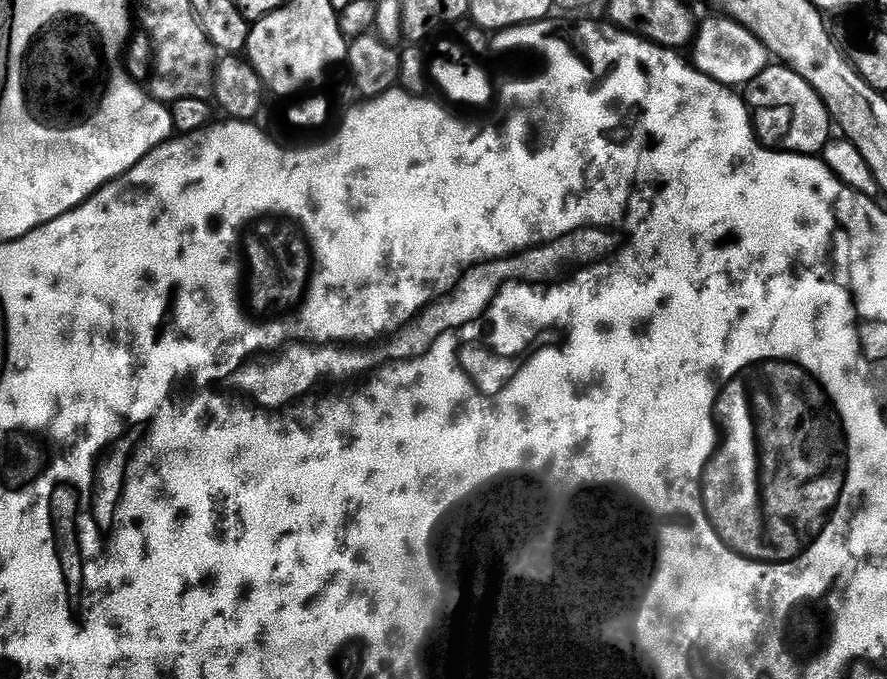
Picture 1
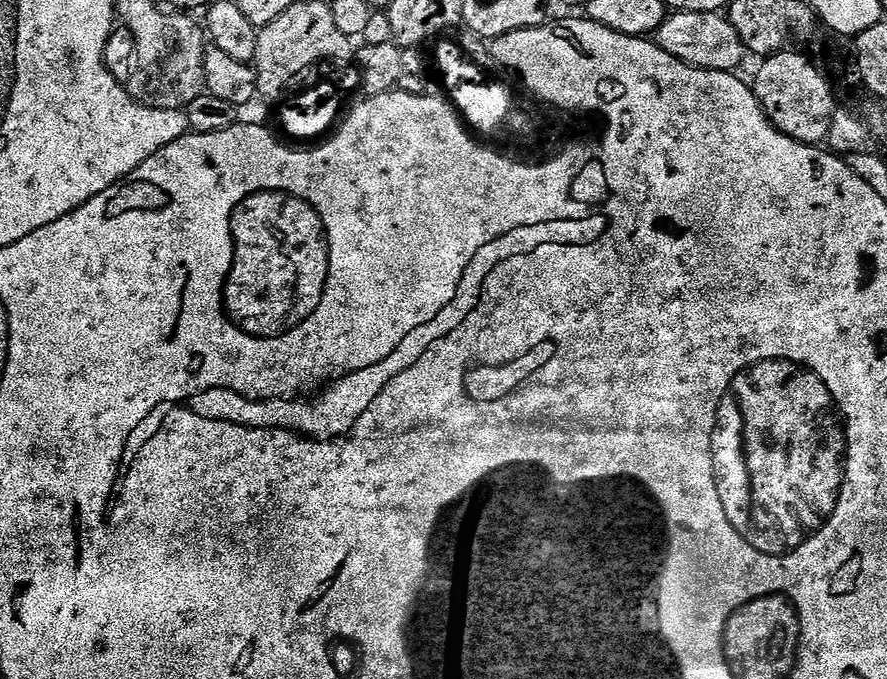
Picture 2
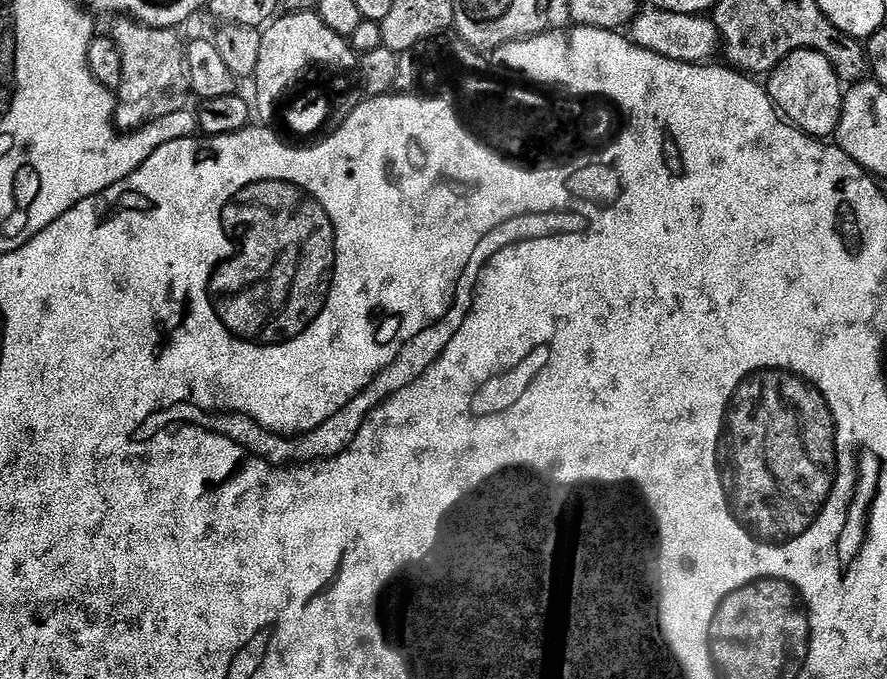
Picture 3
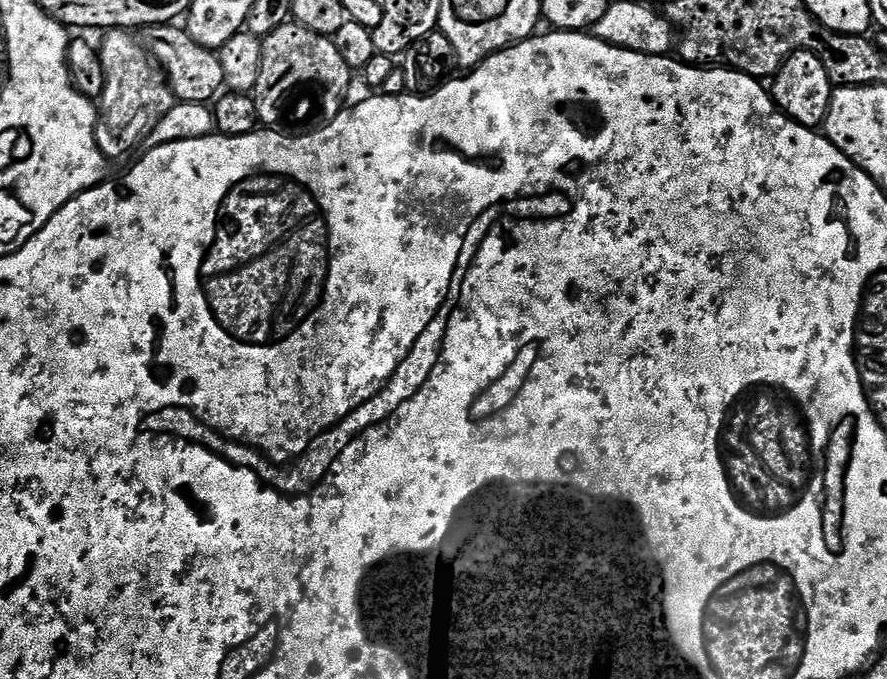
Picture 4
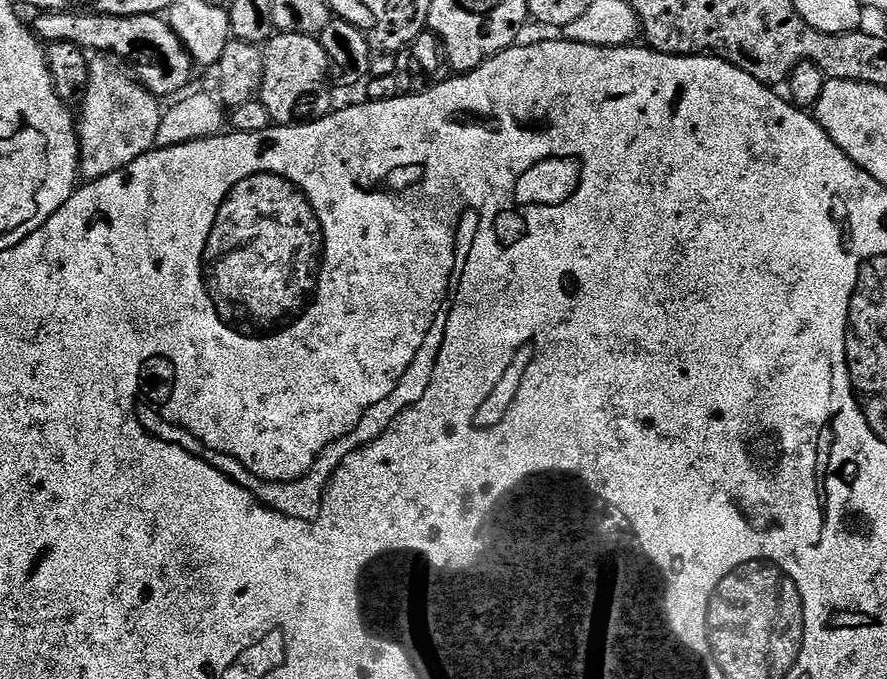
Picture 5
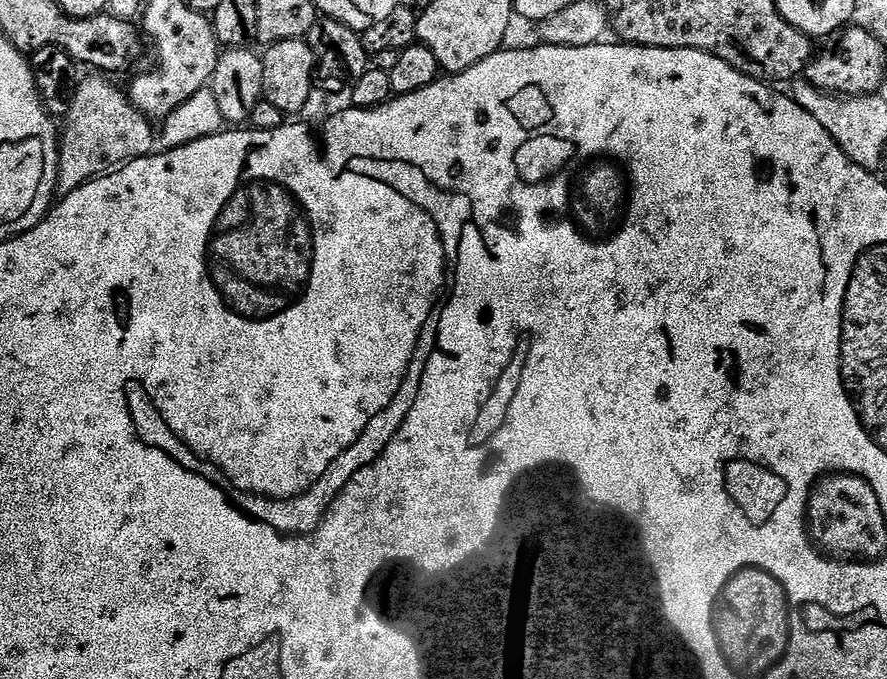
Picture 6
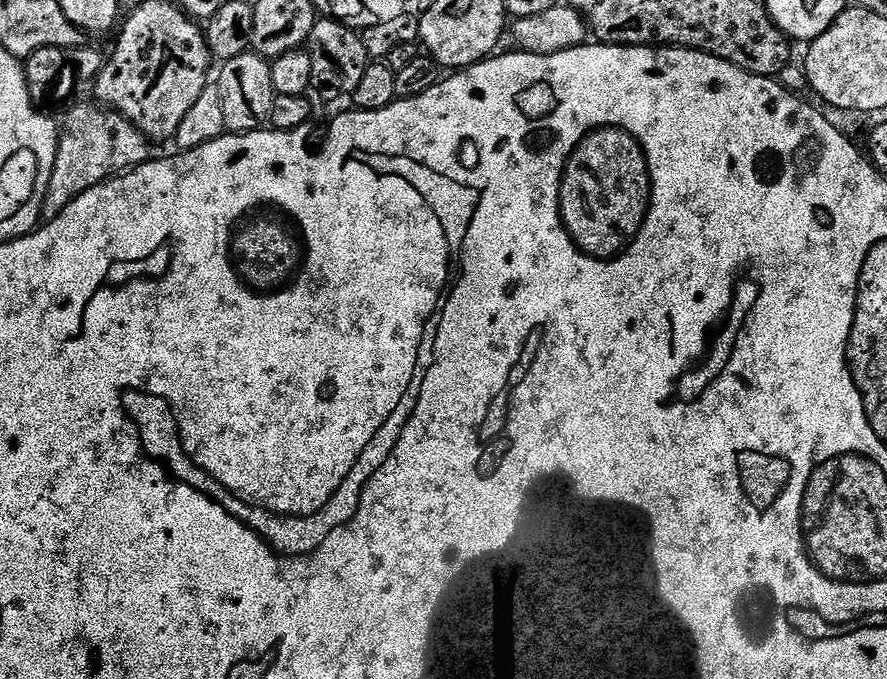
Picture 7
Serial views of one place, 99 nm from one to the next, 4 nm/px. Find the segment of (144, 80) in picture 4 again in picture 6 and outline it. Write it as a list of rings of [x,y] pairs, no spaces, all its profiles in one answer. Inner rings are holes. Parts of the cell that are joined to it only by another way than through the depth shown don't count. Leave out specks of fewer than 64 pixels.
[[[88,74],[77,83],[72,93],[70,114],[63,117],[62,135],[58,140],[60,157],[56,183],[61,193],[67,194],[86,186],[100,176],[119,172],[123,165],[143,156],[151,156],[158,136],[153,121],[132,104],[127,91],[100,74]]]

